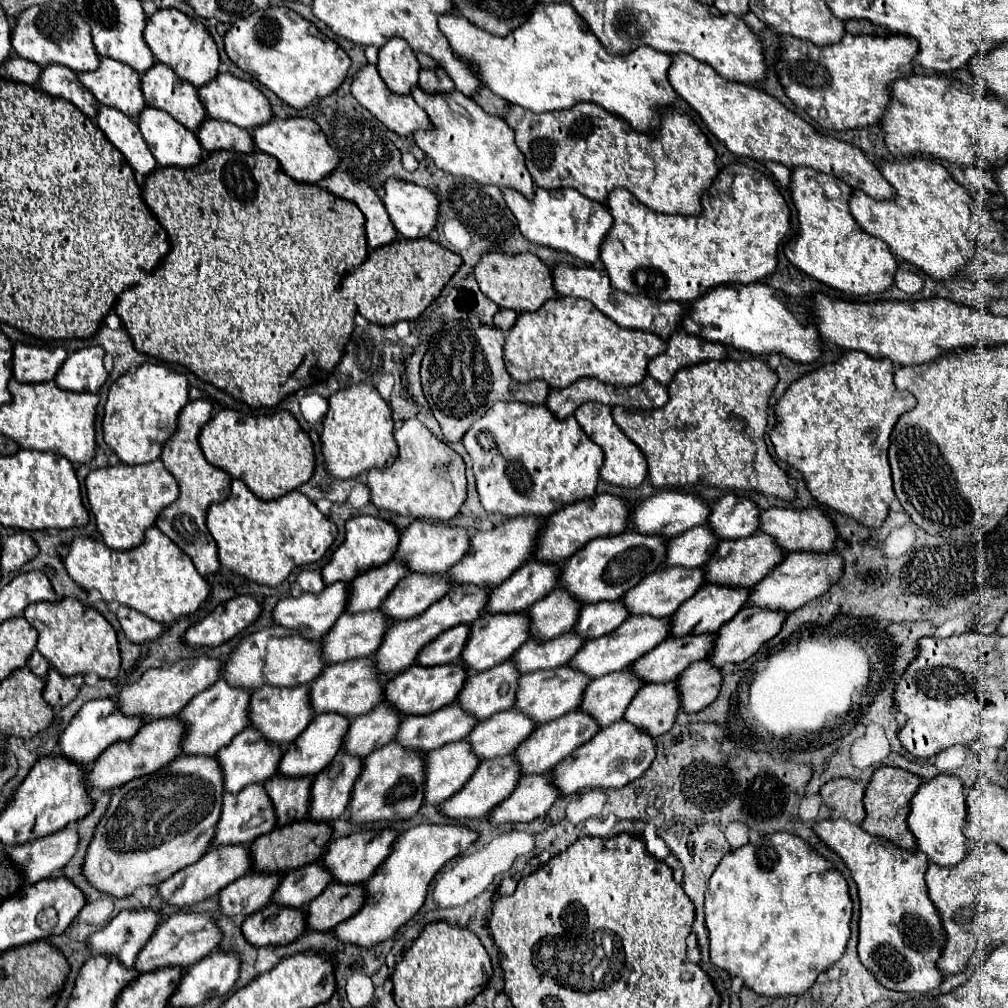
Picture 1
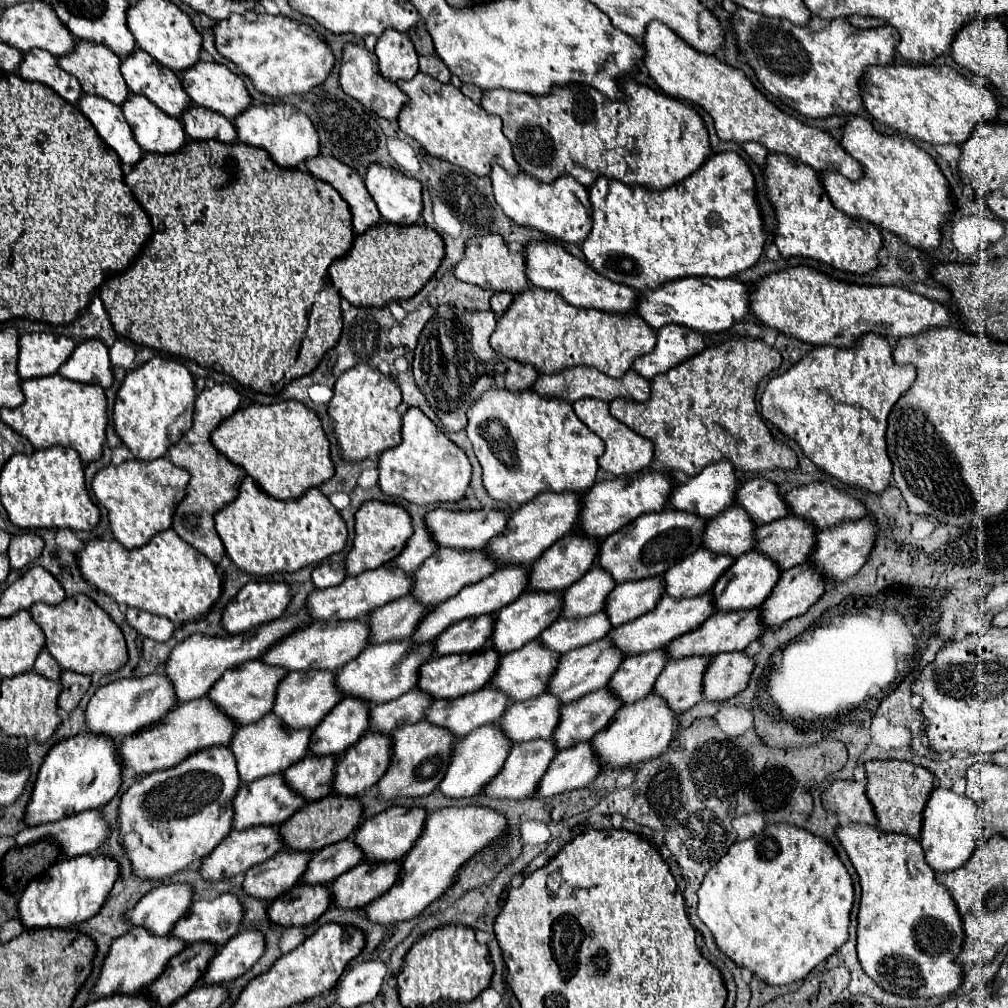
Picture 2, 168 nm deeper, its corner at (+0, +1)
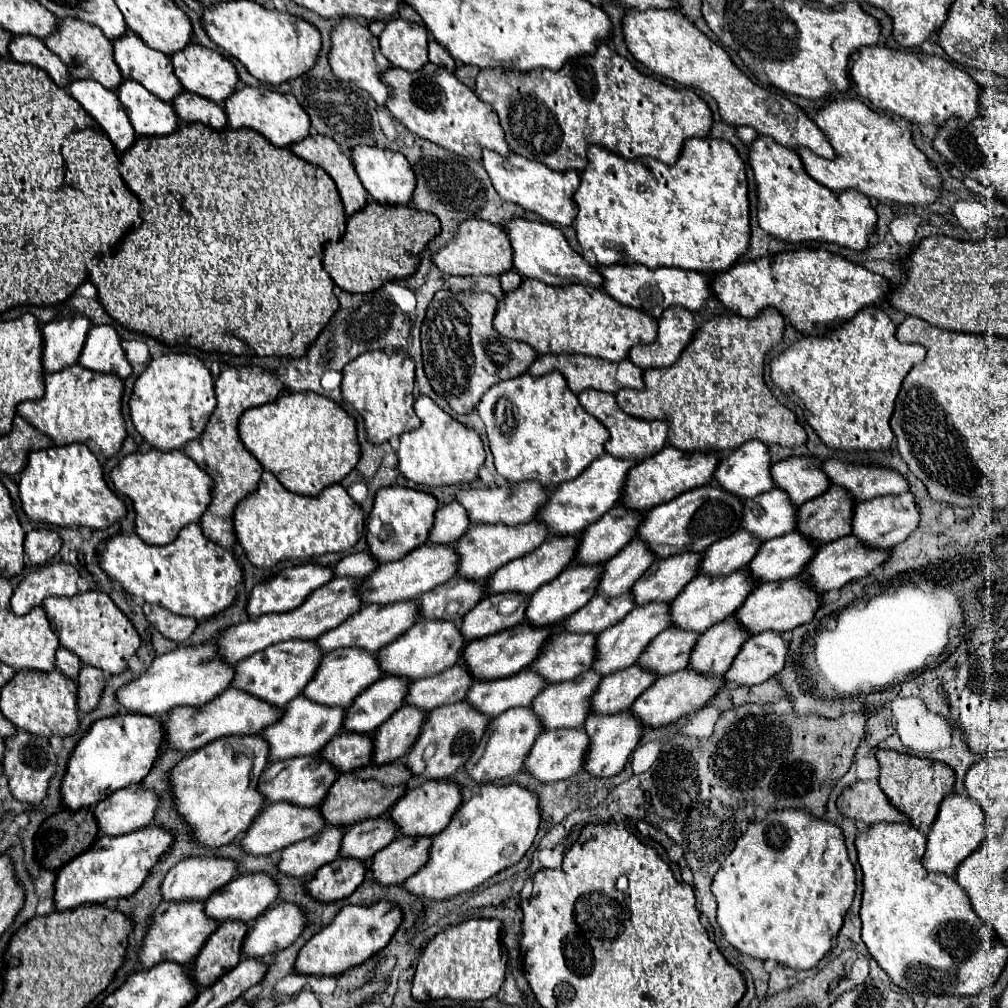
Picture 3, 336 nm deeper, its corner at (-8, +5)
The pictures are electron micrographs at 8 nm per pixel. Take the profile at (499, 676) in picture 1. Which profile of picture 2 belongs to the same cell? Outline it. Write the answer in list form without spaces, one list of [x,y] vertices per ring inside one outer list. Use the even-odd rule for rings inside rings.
[[[538,640],[528,642],[522,650],[514,650],[512,654],[504,654],[504,658],[500,656],[500,664],[498,664],[492,680],[488,682],[488,686],[498,692],[504,692],[510,702],[524,702],[524,700],[536,698],[538,694],[542,694],[546,690],[548,678],[556,670],[558,658],[560,656],[556,656],[554,652],[548,652],[546,648],[542,648]]]

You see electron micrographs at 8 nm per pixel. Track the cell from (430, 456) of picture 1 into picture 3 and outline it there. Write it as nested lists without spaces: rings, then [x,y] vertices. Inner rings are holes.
[[[420,394],[414,402],[414,410],[422,420],[418,430],[406,432],[400,436],[398,448],[398,470],[404,478],[420,486],[446,486],[446,484],[464,484],[478,478],[478,470],[484,464],[484,446],[480,434],[434,404],[426,394]]]

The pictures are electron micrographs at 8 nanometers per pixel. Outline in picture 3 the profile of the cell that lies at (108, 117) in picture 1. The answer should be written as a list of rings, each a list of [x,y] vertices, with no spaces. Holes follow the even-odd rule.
[[[92,78],[78,82],[70,80],[66,90],[100,124],[118,154],[122,154],[134,144],[136,132],[132,130],[132,124],[128,122],[128,116],[124,114],[124,108],[120,106],[120,100],[114,90],[104,88]]]

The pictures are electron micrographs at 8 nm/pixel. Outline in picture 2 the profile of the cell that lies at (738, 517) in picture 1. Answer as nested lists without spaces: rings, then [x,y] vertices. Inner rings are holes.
[[[754,478],[740,486],[736,504],[748,512],[754,524],[768,524],[788,514],[788,506],[778,494],[778,486],[764,478]]]

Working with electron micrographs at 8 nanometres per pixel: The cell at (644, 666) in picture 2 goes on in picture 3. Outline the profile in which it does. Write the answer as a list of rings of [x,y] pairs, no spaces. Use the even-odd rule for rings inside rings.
[[[676,626],[660,632],[644,650],[638,664],[654,670],[658,676],[672,674],[688,666],[692,646],[700,634],[692,630],[680,630]]]

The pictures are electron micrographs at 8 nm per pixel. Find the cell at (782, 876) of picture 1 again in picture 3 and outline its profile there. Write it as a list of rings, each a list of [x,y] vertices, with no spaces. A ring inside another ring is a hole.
[[[770,810],[760,822],[750,822],[734,850],[718,868],[712,894],[718,904],[718,924],[724,938],[758,960],[776,960],[794,970],[814,968],[832,948],[832,936],[842,928],[846,910],[856,892],[856,874],[848,858],[842,830],[826,820],[814,818],[808,810]]]

